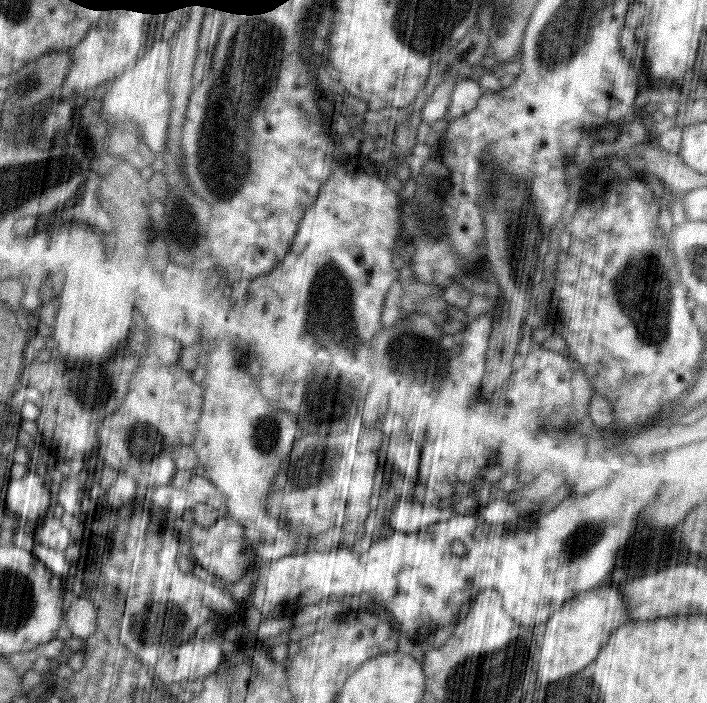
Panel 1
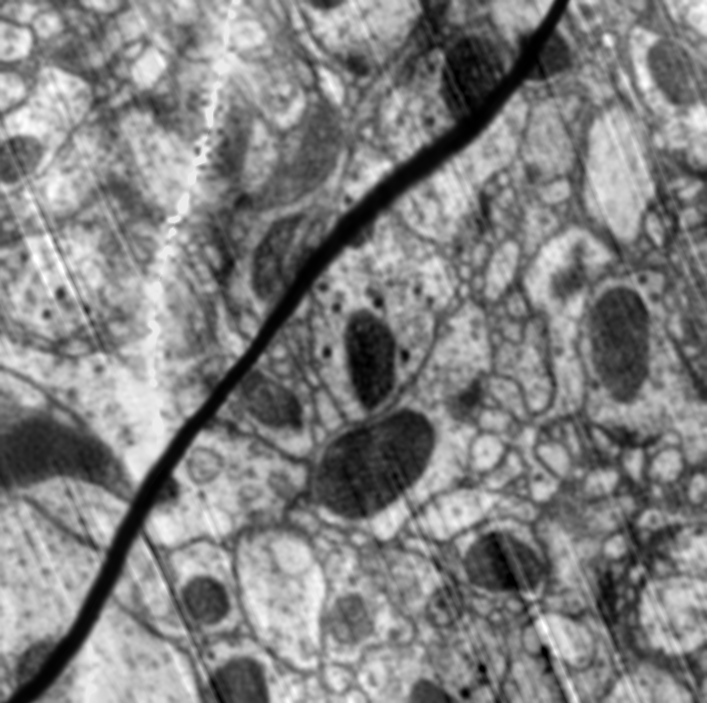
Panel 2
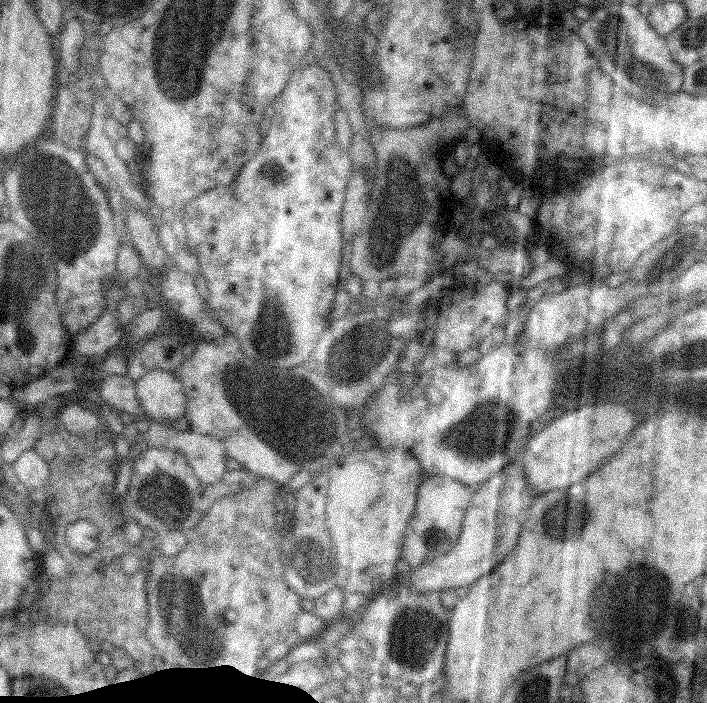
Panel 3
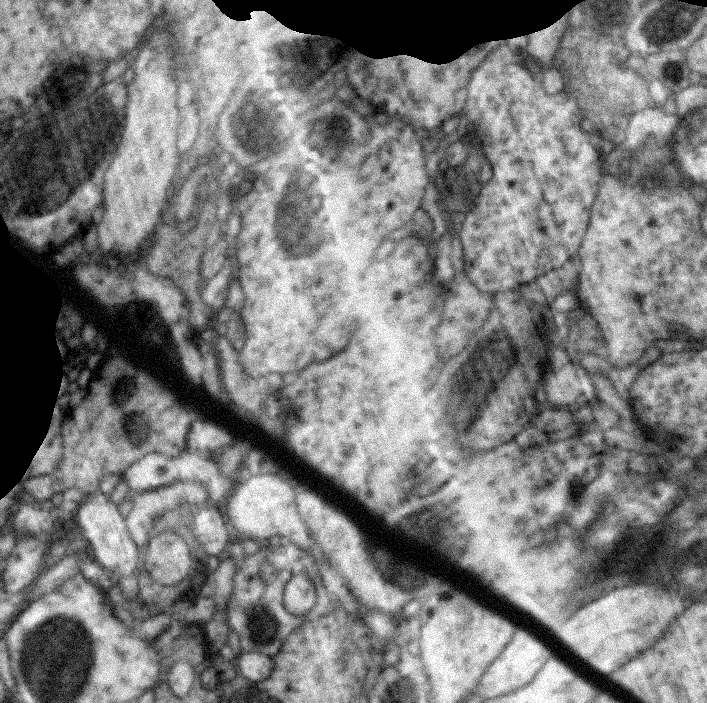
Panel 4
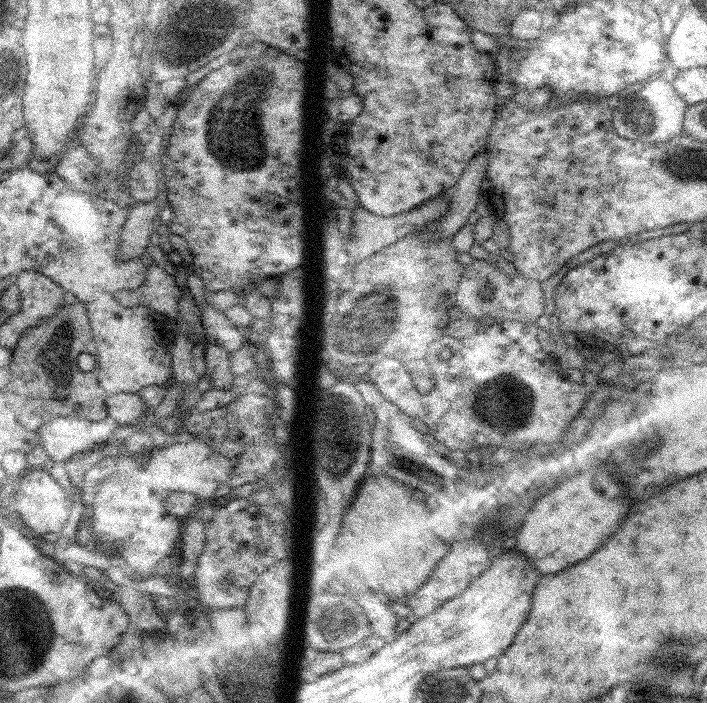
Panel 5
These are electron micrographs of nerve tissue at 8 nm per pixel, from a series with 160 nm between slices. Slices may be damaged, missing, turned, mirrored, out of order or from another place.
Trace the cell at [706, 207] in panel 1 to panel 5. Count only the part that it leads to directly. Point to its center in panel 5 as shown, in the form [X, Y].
[696, 86]

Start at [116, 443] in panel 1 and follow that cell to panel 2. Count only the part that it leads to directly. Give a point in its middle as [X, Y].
[525, 363]

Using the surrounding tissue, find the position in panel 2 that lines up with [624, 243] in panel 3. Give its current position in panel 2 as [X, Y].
[55, 317]

